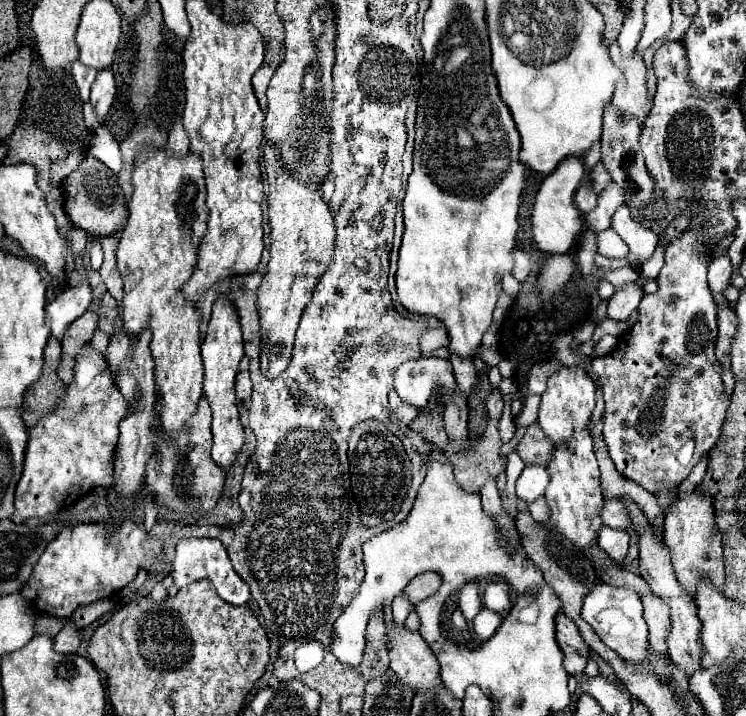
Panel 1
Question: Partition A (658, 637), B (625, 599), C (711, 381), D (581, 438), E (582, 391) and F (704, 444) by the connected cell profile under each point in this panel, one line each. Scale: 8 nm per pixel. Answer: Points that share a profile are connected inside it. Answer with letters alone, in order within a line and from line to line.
A
B
C F
D
E

